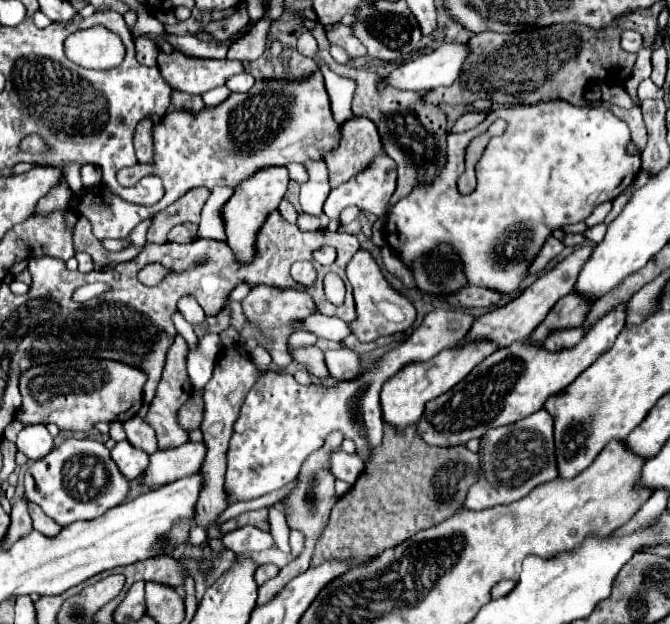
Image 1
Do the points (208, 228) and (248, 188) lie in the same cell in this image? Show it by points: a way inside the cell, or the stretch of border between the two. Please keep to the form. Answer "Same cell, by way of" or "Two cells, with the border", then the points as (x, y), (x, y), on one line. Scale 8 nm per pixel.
Two cells, with the border (227, 243), (228, 235), (224, 224), (223, 209), (224, 206), (227, 205), (228, 200), (233, 196), (234, 190)

